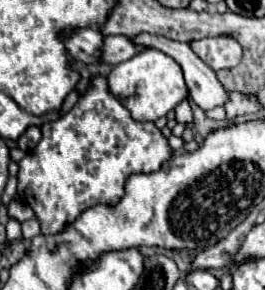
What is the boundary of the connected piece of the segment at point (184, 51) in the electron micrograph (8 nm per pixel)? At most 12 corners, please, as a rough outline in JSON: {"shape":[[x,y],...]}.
{"shape":[[141,33],[133,39],[181,65],[203,111],[225,105],[227,91],[187,43]]}

